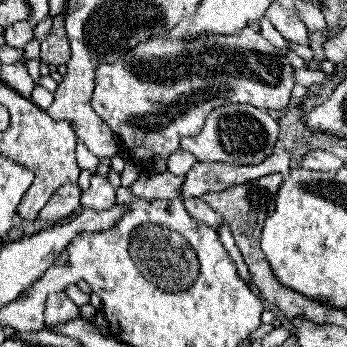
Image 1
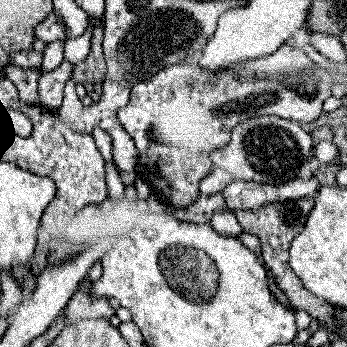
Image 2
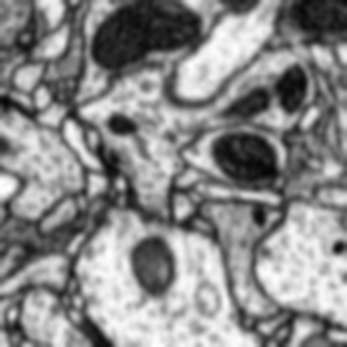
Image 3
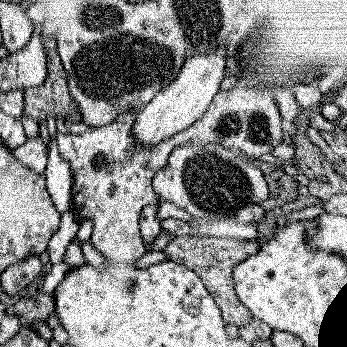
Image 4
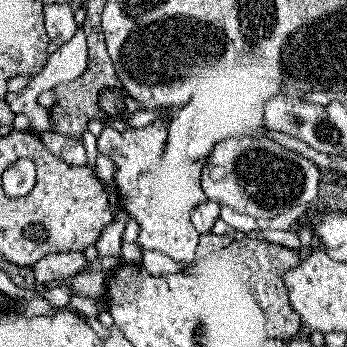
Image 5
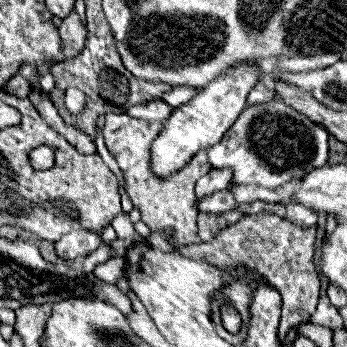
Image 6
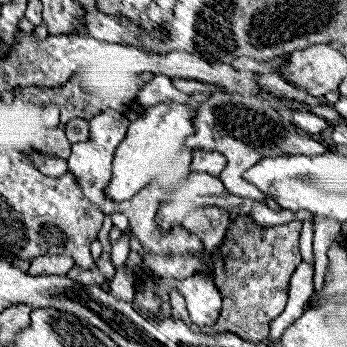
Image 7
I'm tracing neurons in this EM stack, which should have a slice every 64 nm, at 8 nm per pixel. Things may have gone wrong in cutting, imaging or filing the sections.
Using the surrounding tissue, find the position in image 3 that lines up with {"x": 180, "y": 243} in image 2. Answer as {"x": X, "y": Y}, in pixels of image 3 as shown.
{"x": 151, "y": 231}

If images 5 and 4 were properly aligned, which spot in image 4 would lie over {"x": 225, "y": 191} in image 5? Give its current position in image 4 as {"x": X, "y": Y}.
{"x": 172, "y": 188}

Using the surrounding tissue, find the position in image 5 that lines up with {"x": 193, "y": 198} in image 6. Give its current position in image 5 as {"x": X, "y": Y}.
{"x": 190, "y": 223}

